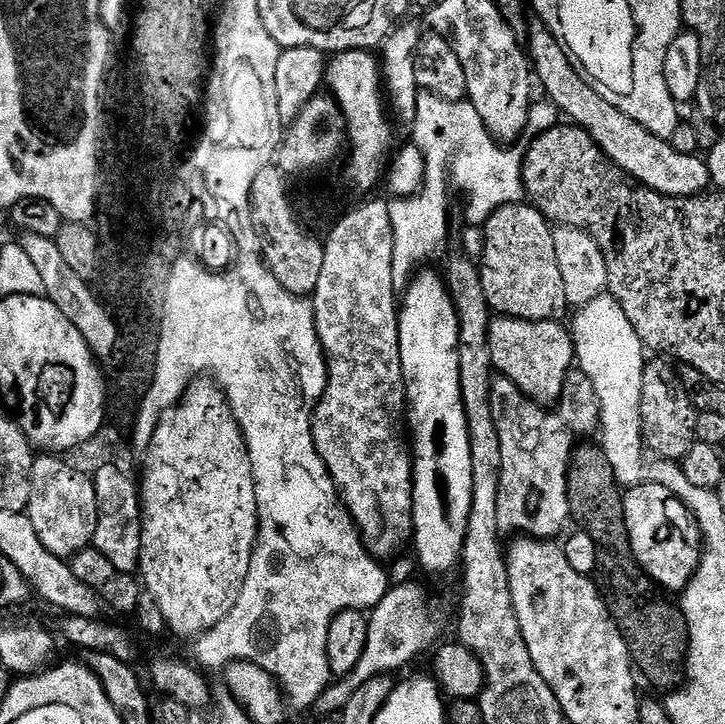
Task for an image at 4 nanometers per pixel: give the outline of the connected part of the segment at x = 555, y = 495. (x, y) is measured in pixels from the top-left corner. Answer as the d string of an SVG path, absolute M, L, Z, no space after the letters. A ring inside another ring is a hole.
M582 371L569 372L558 403L554 410L549 410L530 400L510 378L497 375L492 382L492 413L498 442L502 444L502 474L498 482L501 533L535 536L538 540L559 537L572 515L568 501L568 463L578 441L591 437L588 435L600 427L600 403L594 382Z

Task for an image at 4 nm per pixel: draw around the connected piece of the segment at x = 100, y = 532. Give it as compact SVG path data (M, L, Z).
M113 463L104 466L93 475L95 482L95 492L98 494L98 502L100 503L98 528L95 530L95 538L93 547L96 547L100 553L118 570L123 572L135 573L139 569L141 556L141 510L140 510L140 492L137 481L132 480L120 467L119 463Z

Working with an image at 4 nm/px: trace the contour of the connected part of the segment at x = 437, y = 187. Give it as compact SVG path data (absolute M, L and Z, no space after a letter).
M423 90L417 91L416 121L412 124L412 136L416 147L426 150L428 172L424 187L415 196L396 198L389 203L390 222L393 224L394 252L392 269L397 289L407 289L420 263L448 236L448 179L451 178L462 191L468 192L468 216L473 225L484 225L494 213L507 204L519 204L525 199L524 152L516 146L501 146L486 130L478 110L471 100L443 100Z

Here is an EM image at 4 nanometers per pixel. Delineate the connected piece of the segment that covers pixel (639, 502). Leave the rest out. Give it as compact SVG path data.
M636 482L629 488L632 489L623 493L624 517L634 558L657 589L683 593L698 570L704 552L704 535L700 533L695 516L673 492L666 490L666 486Z

